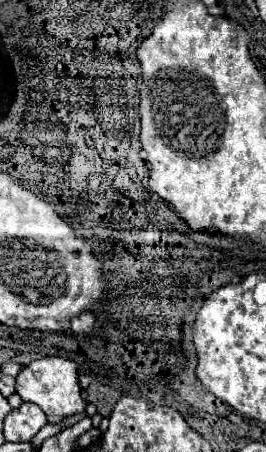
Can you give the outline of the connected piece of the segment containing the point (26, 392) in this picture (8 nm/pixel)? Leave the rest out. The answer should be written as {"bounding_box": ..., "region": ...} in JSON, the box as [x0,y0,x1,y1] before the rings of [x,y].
{"bounding_box":[17,356,87,424],"region":[[[45,356],[21,368],[21,372],[17,374],[17,392],[25,402],[35,402],[37,406],[41,406],[51,424],[83,412],[87,406],[83,398],[83,388],[79,384],[79,364],[61,356]]]}

